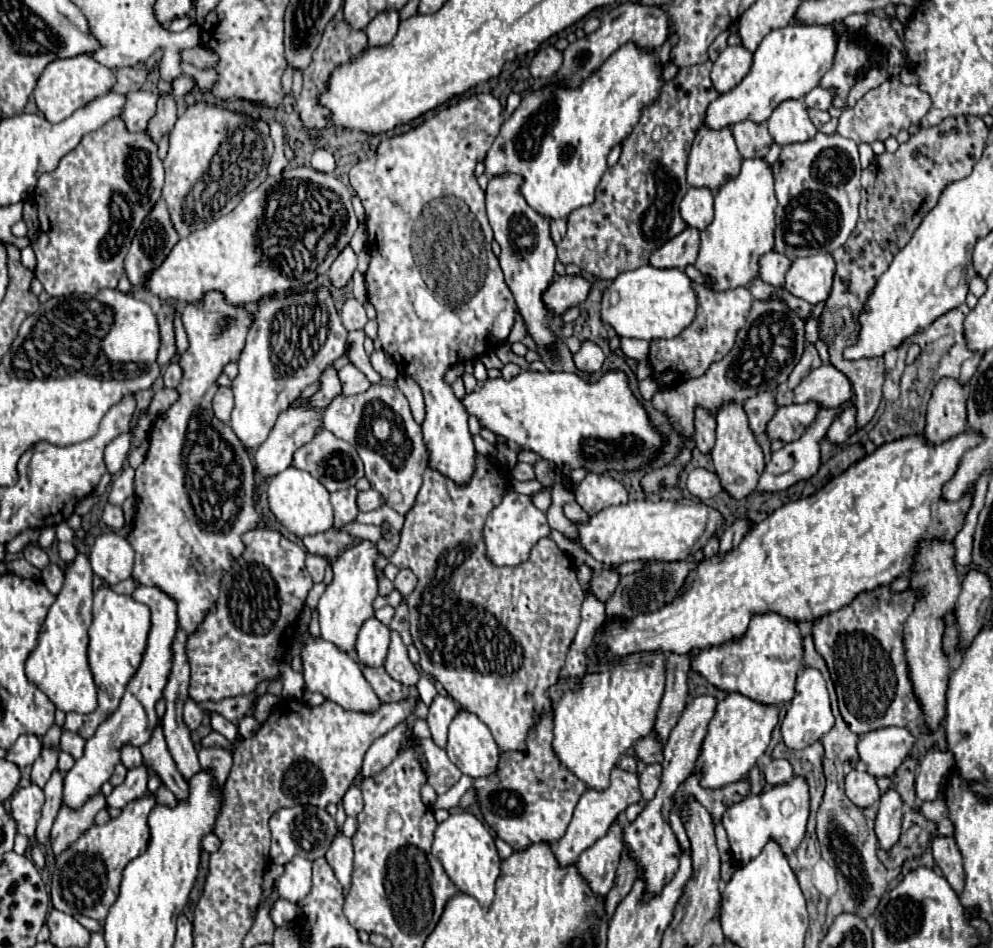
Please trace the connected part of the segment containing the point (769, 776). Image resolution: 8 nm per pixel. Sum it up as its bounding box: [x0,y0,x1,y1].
[764,758,794,784]

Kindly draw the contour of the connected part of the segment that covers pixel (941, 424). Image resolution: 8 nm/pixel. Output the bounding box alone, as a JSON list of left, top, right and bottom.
[924,378,968,444]

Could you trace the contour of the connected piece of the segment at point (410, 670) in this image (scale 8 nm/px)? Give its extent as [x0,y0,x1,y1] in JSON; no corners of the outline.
[384,630,420,688]

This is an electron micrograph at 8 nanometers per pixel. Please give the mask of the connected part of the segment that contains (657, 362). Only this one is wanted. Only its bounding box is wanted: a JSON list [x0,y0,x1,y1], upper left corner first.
[648,282,752,386]

